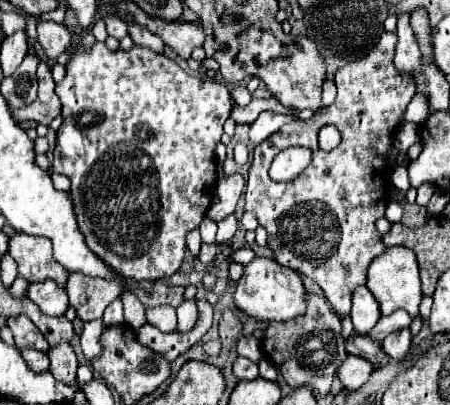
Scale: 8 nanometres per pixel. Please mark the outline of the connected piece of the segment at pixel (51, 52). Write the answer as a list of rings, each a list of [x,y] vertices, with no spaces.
[[[37,21],[37,39],[47,55],[47,59],[55,61],[61,53],[67,51],[71,33],[63,23],[53,23],[53,21]]]

